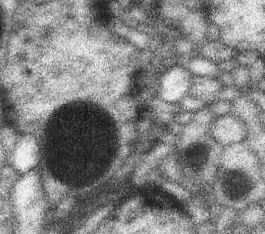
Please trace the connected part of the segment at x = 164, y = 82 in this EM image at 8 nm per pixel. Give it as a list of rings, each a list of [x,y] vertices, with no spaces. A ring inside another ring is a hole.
[[[174,61],[165,64],[154,79],[160,86],[158,95],[161,100],[177,104],[190,95],[193,75],[191,71]]]

